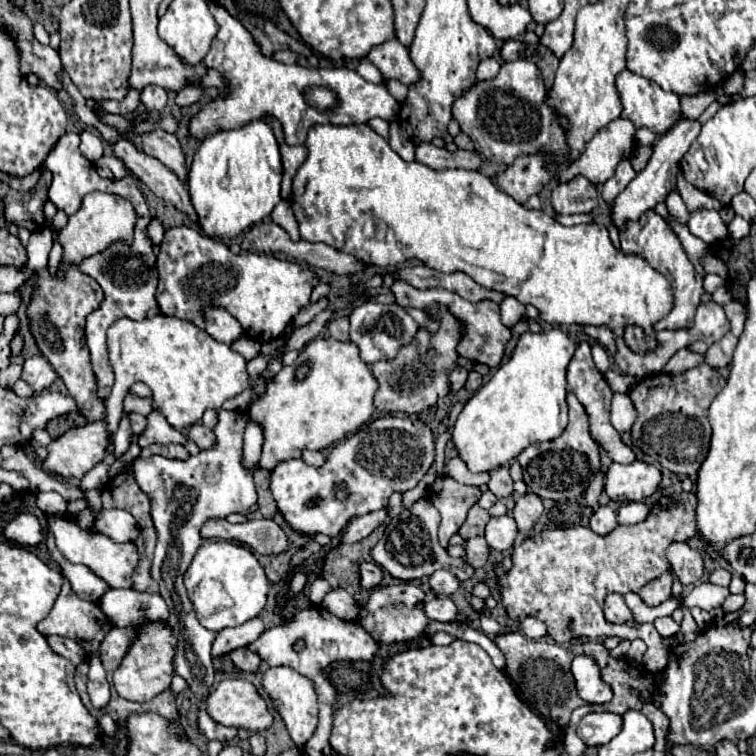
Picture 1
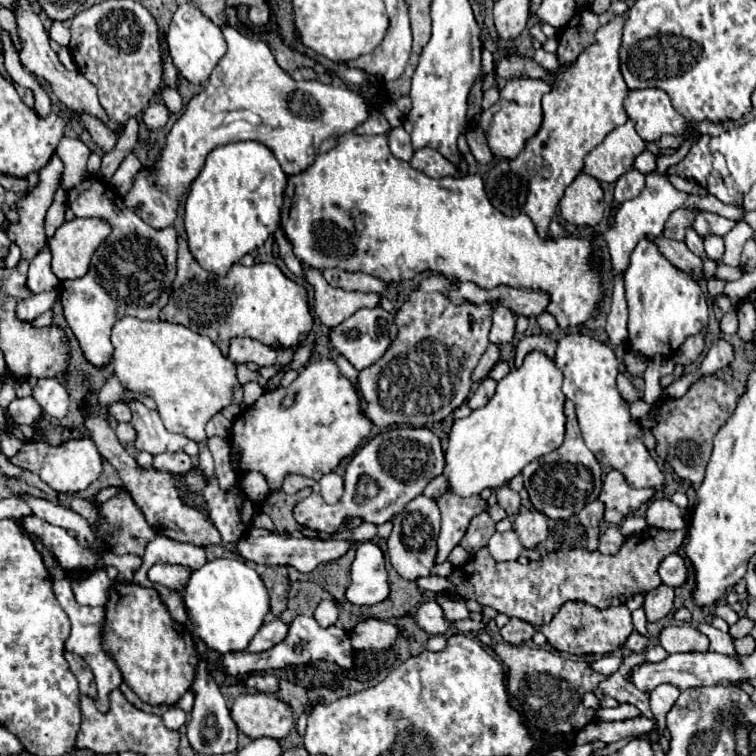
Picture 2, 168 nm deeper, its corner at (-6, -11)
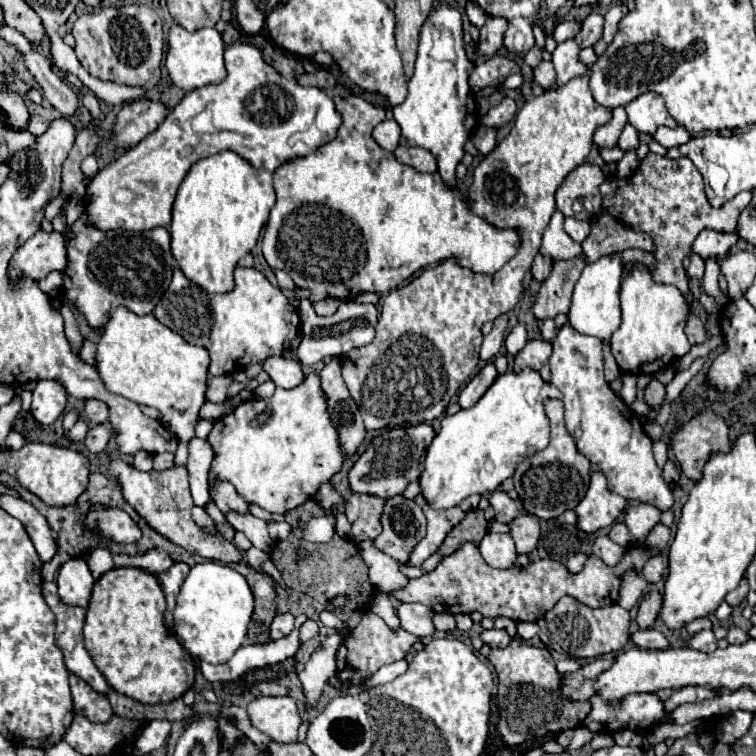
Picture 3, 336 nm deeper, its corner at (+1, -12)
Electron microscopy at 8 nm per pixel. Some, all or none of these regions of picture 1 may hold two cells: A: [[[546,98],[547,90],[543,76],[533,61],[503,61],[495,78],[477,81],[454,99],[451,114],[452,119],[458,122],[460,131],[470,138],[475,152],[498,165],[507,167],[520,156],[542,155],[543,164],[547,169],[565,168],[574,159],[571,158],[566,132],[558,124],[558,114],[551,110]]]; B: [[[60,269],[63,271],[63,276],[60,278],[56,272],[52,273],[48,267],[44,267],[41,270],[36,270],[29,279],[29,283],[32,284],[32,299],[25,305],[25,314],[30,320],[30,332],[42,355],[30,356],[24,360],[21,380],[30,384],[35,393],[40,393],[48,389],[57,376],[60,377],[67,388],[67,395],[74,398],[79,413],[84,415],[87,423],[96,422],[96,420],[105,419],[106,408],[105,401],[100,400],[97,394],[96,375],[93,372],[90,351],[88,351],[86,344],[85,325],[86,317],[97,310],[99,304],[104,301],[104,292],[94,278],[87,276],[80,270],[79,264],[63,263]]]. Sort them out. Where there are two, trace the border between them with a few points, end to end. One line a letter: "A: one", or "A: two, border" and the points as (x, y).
A: one
B: two, border (40, 355), (49, 365), (57, 375)

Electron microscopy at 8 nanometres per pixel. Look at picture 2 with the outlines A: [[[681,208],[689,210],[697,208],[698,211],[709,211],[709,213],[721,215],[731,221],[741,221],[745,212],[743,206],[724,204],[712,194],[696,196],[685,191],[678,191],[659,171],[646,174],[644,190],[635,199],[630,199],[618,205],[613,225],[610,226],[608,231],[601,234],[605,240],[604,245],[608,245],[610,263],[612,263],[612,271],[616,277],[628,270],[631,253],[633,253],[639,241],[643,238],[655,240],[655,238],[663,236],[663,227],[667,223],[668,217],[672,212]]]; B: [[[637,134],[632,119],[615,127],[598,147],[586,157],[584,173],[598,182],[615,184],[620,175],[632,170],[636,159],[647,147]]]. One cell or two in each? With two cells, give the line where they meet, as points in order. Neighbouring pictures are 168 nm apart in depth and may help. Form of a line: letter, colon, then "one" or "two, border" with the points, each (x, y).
A: one
B: one

